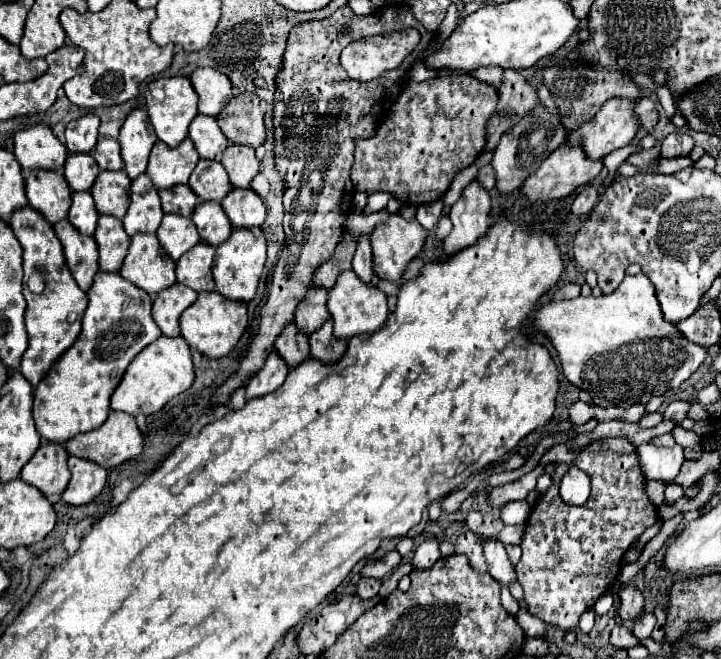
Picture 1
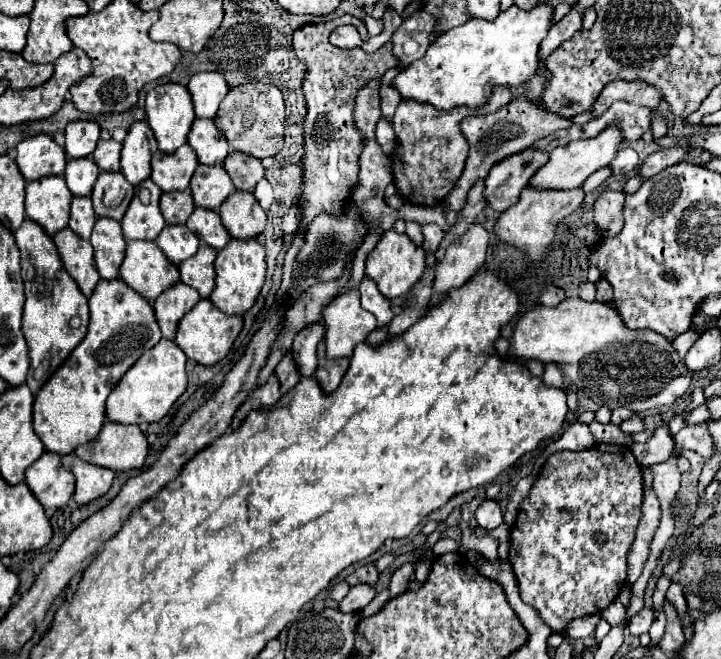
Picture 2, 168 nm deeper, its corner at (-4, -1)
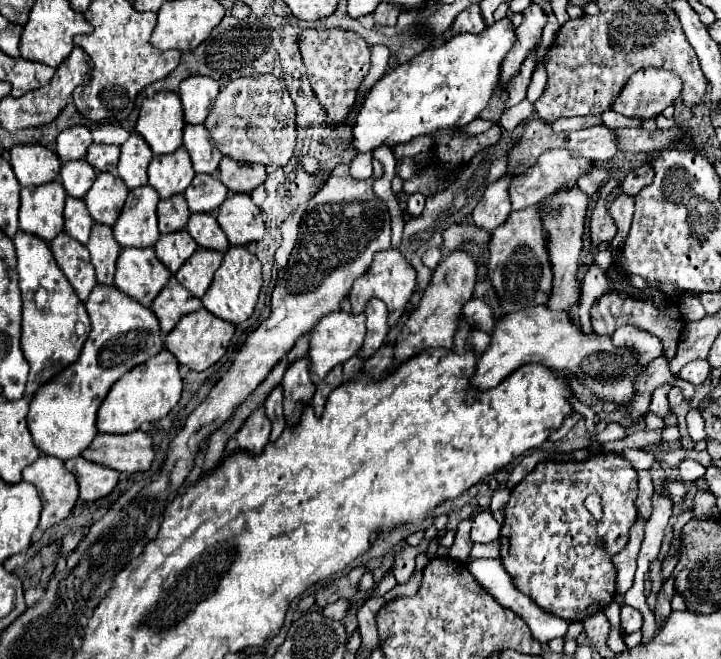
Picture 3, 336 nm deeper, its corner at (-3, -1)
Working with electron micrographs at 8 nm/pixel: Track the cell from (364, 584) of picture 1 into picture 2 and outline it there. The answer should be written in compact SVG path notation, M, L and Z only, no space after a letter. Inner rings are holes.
M356 585L356 587L350 587L348 595L338 603L338 609L342 613L356 613L360 609L364 609L372 599L374 599L376 591L374 587L370 585Z

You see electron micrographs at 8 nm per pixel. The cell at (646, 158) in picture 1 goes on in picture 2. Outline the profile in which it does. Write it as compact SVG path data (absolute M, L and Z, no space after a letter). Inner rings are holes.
M622 145L608 167L612 169L612 175L626 175L630 171L636 171L638 169L638 155L634 149Z

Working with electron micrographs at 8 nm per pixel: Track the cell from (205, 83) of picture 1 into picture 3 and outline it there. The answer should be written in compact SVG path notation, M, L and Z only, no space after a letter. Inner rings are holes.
M193 75L185 79L179 87L179 97L183 103L183 113L187 123L203 123L219 95L219 83L211 77Z

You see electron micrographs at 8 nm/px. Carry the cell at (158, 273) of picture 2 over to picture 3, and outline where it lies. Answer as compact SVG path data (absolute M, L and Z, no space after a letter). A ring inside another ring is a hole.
M127 247L117 259L115 287L137 299L141 305L151 307L153 299L171 277L173 273L159 263L153 247Z

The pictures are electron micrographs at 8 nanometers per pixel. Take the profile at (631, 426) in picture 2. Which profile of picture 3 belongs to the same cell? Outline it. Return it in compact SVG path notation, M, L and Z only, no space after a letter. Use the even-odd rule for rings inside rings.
M611 421L607 425L607 429L603 429L601 433L597 433L597 441L599 443L605 443L605 441L615 441L615 439L625 439L627 437L627 429L625 425L617 423L617 421Z

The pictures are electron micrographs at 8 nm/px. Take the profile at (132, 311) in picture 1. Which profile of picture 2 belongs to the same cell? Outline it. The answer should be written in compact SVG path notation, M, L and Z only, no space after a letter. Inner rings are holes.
M100 279L88 305L90 305L88 335L72 351L66 363L56 369L56 373L48 379L48 383L44 383L44 387L34 397L34 405L32 405L32 425L34 425L36 435L44 443L46 451L54 451L58 455L72 453L76 447L92 441L100 433L106 421L106 399L112 387L138 361L138 357L144 351L152 349L162 339L152 305L144 297L140 297L136 291L132 291L126 283L122 283L122 279L112 279L112 281Z

